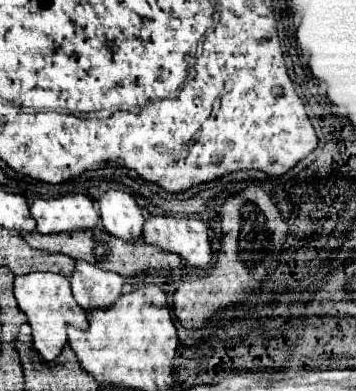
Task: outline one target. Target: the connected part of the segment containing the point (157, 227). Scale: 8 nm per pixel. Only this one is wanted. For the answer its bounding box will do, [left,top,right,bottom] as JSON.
[143,217,211,269]

